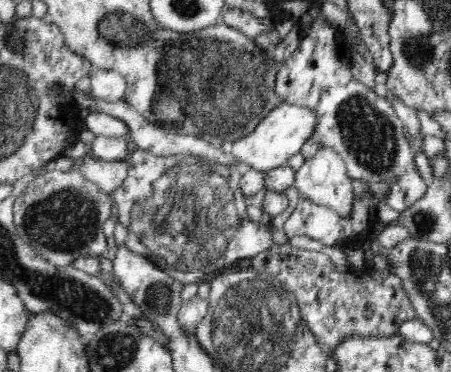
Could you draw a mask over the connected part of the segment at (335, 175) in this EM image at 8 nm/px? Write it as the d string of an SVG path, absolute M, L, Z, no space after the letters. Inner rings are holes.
M322 146L310 160L305 160L303 166L296 172L294 187L301 196L310 199L319 205L336 209L338 215L345 217L352 208L355 193L352 187L353 180L347 176L347 167L344 159L337 154L332 146Z

